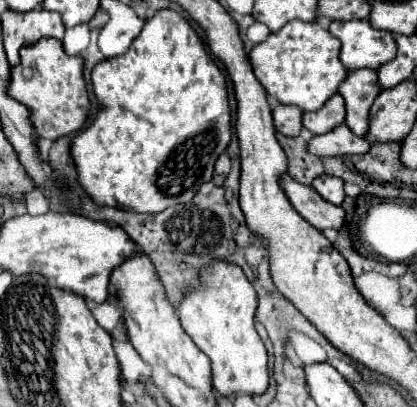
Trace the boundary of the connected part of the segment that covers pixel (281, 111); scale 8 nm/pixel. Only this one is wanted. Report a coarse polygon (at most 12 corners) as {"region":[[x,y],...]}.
{"region":[[278,105],[272,111],[274,127],[286,137],[302,129],[298,107]]}

